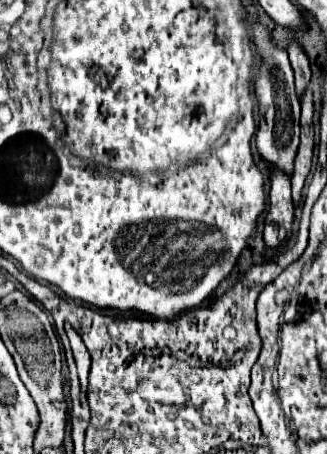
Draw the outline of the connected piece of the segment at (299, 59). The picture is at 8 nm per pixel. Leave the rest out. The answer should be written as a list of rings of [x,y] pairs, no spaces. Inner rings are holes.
[[[291,40],[289,60],[291,60],[293,72],[295,72],[295,92],[297,92],[297,98],[301,100],[301,96],[305,94],[305,90],[307,90],[307,86],[309,86],[311,70],[309,70],[309,60],[307,60],[307,56],[303,54],[301,46],[297,44],[297,40]]]

